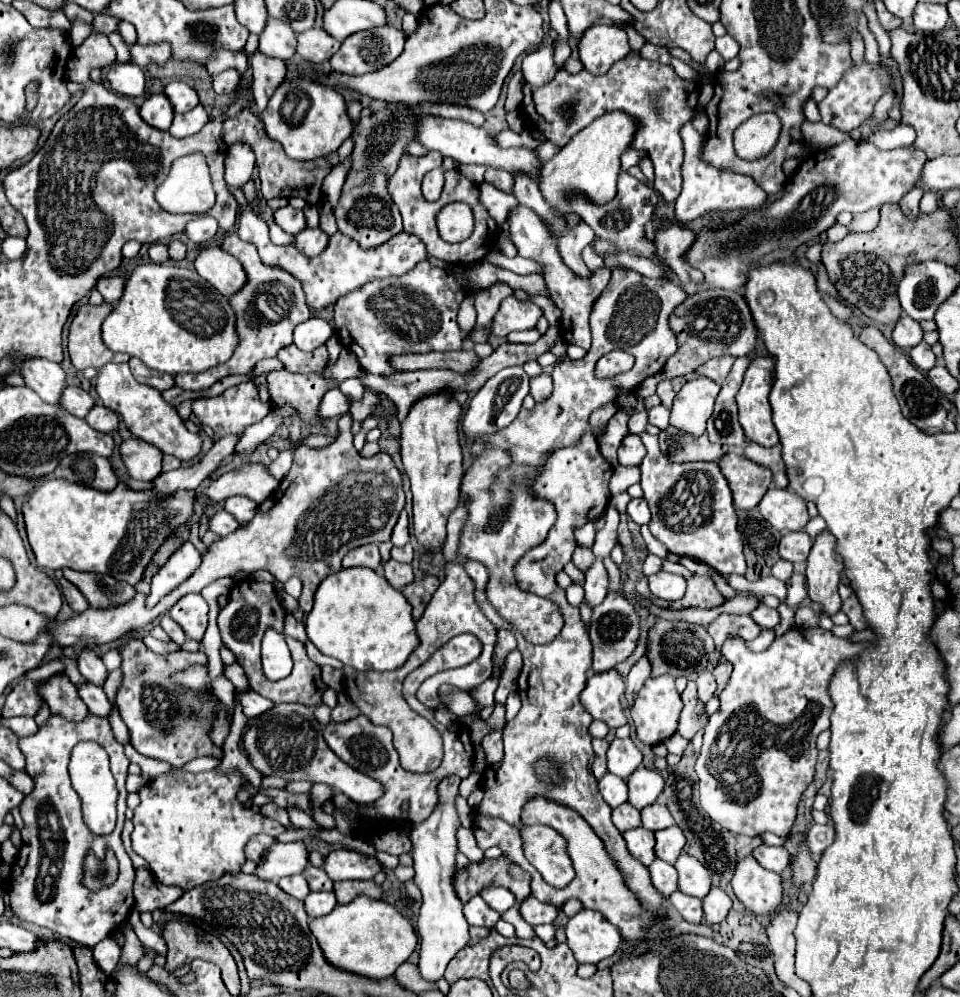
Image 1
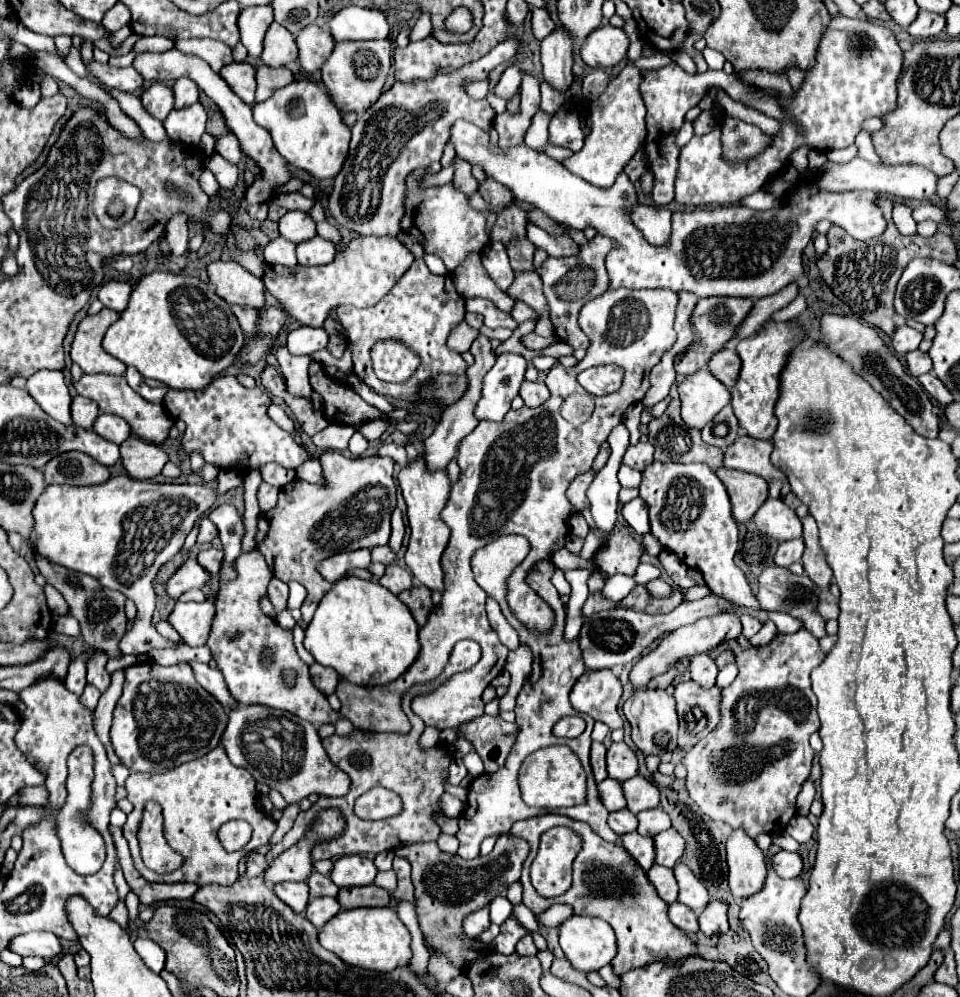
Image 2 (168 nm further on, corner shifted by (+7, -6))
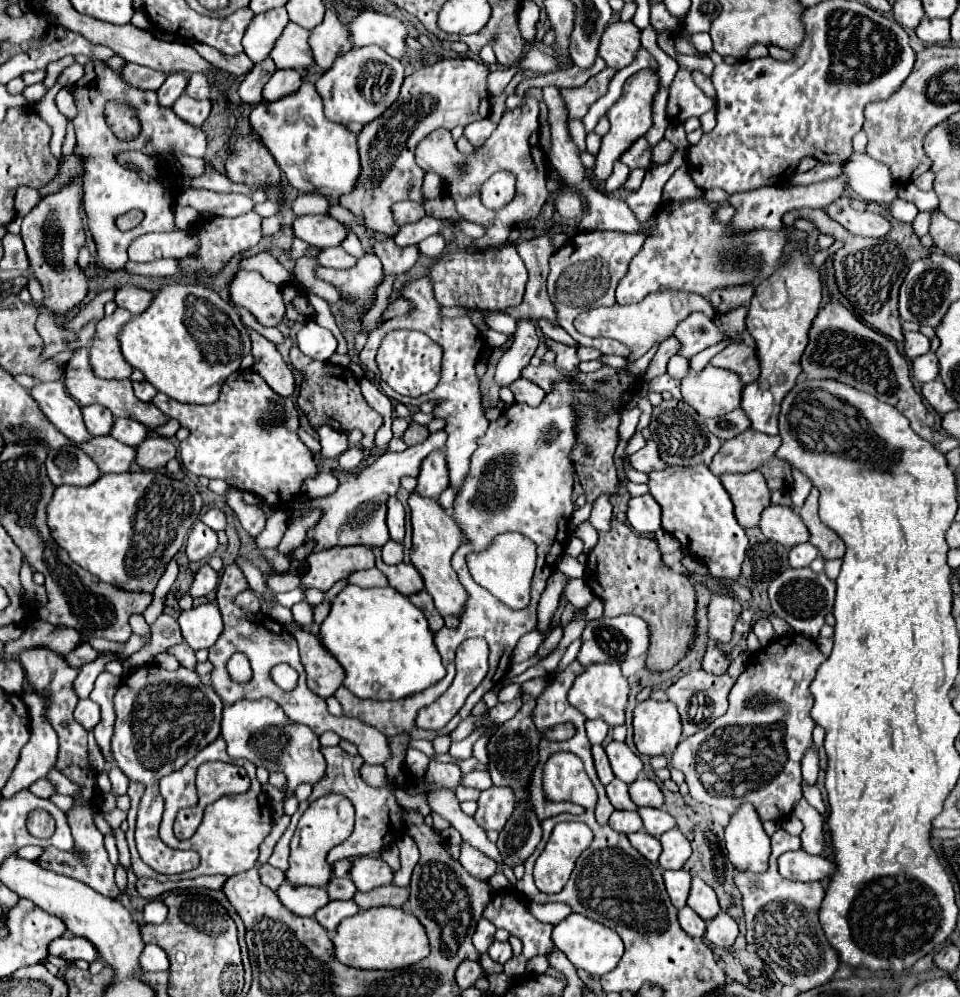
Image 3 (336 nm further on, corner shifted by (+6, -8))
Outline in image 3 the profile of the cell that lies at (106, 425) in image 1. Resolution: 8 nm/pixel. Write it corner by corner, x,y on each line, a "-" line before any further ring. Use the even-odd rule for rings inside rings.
116,418
114,428
110,430
110,436
124,442
126,446
138,446
146,438
146,428
136,420

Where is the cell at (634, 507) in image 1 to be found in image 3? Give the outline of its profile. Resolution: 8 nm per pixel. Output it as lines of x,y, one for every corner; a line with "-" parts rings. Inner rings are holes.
650,494
630,498
626,518
640,534
654,534
660,528
660,506

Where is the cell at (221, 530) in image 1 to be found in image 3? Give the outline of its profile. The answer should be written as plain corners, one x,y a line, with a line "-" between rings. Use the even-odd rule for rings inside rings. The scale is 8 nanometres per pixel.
198,520
194,524
194,528
192,528
192,532
188,536
188,544
186,544
186,556
188,556
188,560
190,562
204,560
204,558
212,556
216,548
218,548
216,532

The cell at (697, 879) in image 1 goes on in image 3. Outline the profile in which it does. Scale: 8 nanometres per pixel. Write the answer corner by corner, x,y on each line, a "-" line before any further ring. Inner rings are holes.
698,876
692,878
692,888
690,888
690,896
688,896
688,906
704,920
714,918
720,912
718,906
718,898
714,894
714,890

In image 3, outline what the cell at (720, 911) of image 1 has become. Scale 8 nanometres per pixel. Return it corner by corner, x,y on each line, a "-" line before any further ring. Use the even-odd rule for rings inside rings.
720,912
718,916
714,916
714,920
706,922
704,938
714,946
730,948
736,936
738,936
738,924
726,912

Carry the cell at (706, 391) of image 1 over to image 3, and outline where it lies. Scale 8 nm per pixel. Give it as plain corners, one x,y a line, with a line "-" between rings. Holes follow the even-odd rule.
706,366
700,374
682,378
682,398
690,404
698,416
716,418
724,416
740,406
740,394
744,384
734,372

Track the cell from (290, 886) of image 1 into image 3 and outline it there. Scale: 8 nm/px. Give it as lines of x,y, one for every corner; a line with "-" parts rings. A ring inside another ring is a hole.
288,882
280,884
276,890
280,902
298,916
314,916
318,908
328,904
328,894
324,888
316,886
292,886

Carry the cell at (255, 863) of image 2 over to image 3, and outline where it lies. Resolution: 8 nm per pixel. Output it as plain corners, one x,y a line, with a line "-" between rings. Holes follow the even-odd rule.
256,862
256,868
258,868
258,874
260,874
260,880
264,886
268,886
270,890
276,890
282,882
284,882
284,872
270,866
270,864
260,864

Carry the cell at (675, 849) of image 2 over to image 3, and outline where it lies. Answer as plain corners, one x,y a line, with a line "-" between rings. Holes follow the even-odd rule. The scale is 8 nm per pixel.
672,828
666,834
662,834
660,842
662,842
662,854
658,860
660,866
664,870
680,870
692,854
692,848
686,836
678,828

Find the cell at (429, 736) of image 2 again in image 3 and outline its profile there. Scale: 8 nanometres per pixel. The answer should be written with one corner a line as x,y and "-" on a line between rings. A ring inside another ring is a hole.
410,748
408,750
408,760
406,760
406,766
408,766
408,770
412,772
412,774
416,774
418,778
422,778
424,776
424,770
428,768
428,762
430,762
430,758
424,754
424,752
420,752
420,750
416,750
416,748

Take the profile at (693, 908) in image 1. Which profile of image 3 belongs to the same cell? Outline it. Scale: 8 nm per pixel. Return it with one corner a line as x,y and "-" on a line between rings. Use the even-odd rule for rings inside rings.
688,906
680,908
680,910
678,910
678,922
680,922
682,930
684,930
688,936
692,936
692,938
704,936
706,922
704,922
692,908
688,908

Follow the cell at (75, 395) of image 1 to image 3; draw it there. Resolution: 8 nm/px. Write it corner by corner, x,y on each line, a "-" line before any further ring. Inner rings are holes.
82,406
82,416
88,432
92,436
104,436
112,428
112,412
104,406

